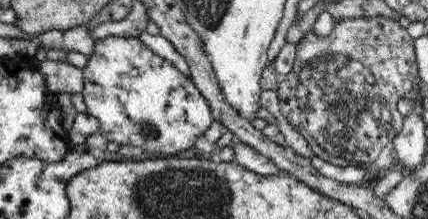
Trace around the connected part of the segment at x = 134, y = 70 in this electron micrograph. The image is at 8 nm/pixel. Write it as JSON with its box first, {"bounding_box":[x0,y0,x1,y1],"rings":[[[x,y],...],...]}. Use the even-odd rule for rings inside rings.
{"bounding_box":[81,35,213,154],"rings":[[[113,35],[113,37],[101,40],[95,43],[94,54],[88,56],[88,62],[83,67],[84,88],[81,92],[84,94],[84,101],[87,107],[87,112],[90,115],[96,117],[99,120],[99,133],[106,135],[108,141],[114,141],[118,143],[120,147],[129,147],[133,153],[144,151],[149,153],[165,153],[165,154],[178,154],[194,147],[196,141],[200,137],[204,136],[204,133],[208,131],[210,124],[213,121],[210,106],[202,92],[196,88],[192,79],[185,77],[180,71],[166,59],[154,54],[139,38],[120,38]]]}

